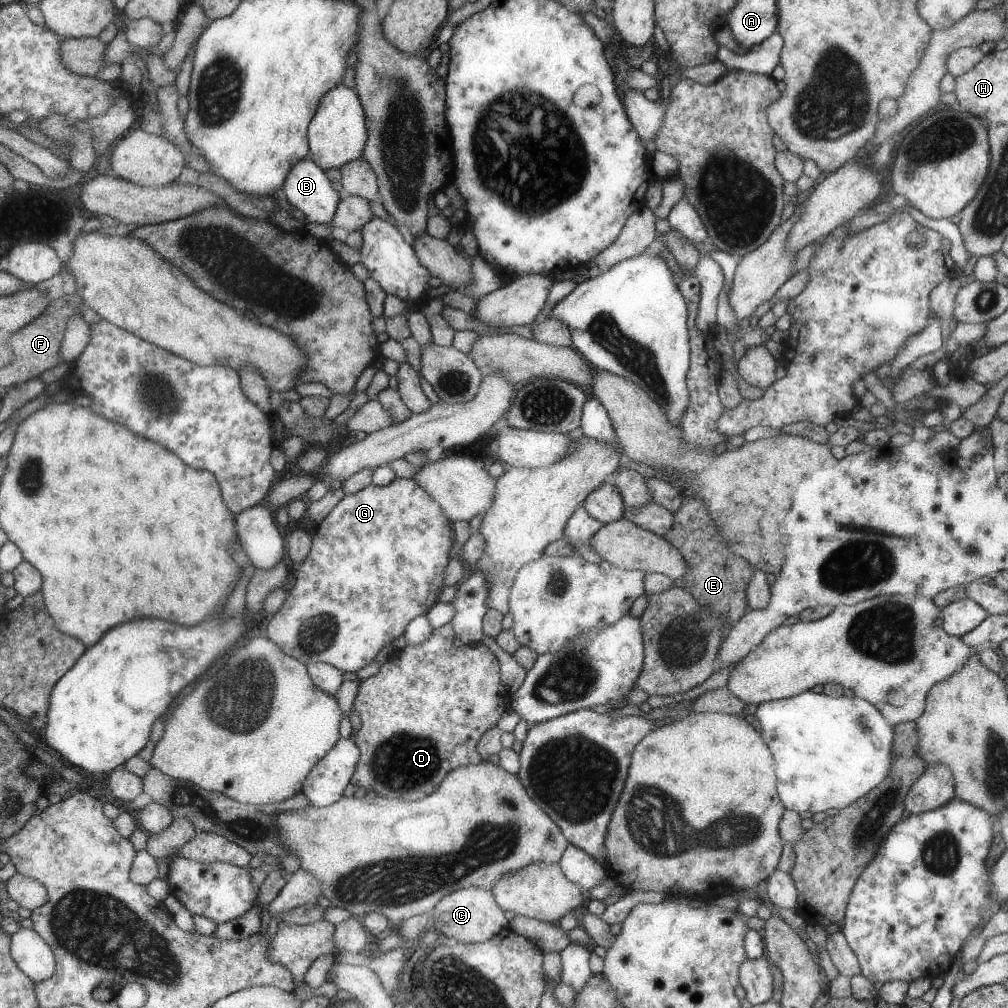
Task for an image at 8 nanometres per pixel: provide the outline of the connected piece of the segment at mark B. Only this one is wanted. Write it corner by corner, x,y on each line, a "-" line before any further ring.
309,155
291,166
289,173
286,175
286,180
281,186
280,194
286,198
290,206
303,214
305,224
311,222
315,222
315,224
329,223
334,217
334,213
337,212
338,202
341,200
341,197
333,190
331,182
327,180
326,173
315,166

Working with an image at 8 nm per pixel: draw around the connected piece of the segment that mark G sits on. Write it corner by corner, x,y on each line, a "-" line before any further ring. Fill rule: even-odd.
393,478
384,486
367,485
365,488
345,494
341,500
329,510
329,514
315,524
315,532
311,537
311,546
305,560
296,568
295,584
288,590
281,607
273,614
267,626
265,626
265,636
274,642
279,648
291,658
299,662
309,664
309,662
321,662
337,668
342,673
357,672
365,664
373,660
373,656
379,652
383,644
392,644
391,640
395,636
401,636
405,626
415,618
426,614
431,608
431,604
439,598
439,586
441,586
441,576
444,577
443,568
447,564
447,550
451,550
451,530
449,530
449,520
443,514
442,507
417,482
413,479

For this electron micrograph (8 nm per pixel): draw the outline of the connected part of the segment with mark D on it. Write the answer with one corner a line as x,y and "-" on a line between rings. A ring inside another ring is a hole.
446,622
443,626
432,630
431,636
424,642
421,642
421,644
414,646
405,645
398,656
389,655
387,661
381,664
375,675
360,681
352,702
354,711
361,721
359,730
351,736
354,743
357,745
357,750
359,750
359,760
350,778
350,783
353,784
353,786
363,786
365,790
373,790
377,796
383,798
399,798
399,800
403,801
421,800
421,798
427,796
427,794
431,794
433,790
438,788
439,784
450,770
457,769
459,766
466,767
469,764
475,765
481,762
479,754
475,752
475,744
477,744
477,740
481,738
481,734
483,734
485,730
489,730
491,726
495,726
495,722
499,720
499,716
507,710
507,700
509,700
509,694
507,694
508,689
503,686
503,682
501,682
501,678
499,678
499,662
497,662
497,658
491,654
491,650
489,650
487,646
481,643
453,646
454,638
455,634
453,628
451,628
451,623

